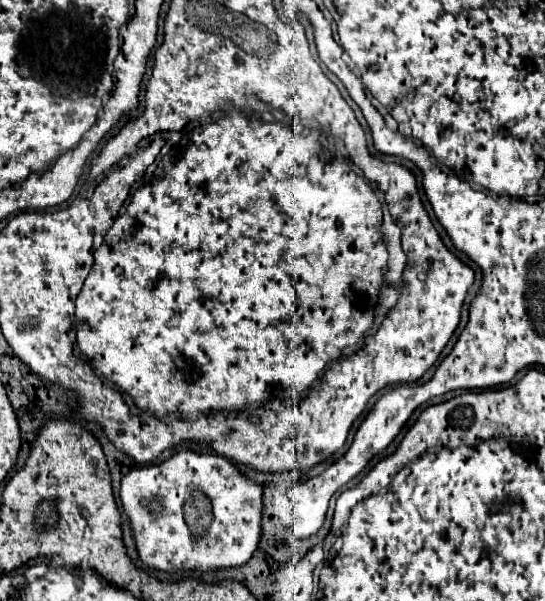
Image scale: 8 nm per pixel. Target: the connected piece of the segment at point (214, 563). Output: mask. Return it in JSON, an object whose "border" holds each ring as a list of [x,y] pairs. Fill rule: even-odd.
{"border":[[[182,449],[178,453],[174,453],[172,457],[168,457],[166,461],[162,461],[160,465],[156,467],[138,467],[138,469],[132,469],[130,473],[126,473],[122,477],[122,487],[120,487],[120,501],[124,505],[124,511],[126,515],[130,517],[130,525],[134,529],[134,537],[136,537],[136,547],[138,547],[138,555],[142,559],[144,565],[148,567],[154,567],[154,569],[160,569],[160,571],[206,571],[206,569],[226,569],[226,567],[240,567],[244,565],[252,553],[256,551],[258,547],[258,541],[260,541],[260,535],[262,535],[262,487],[248,479],[246,475],[242,475],[228,459],[224,457],[212,457],[208,453],[196,453],[196,451],[190,451],[190,449]]]}

